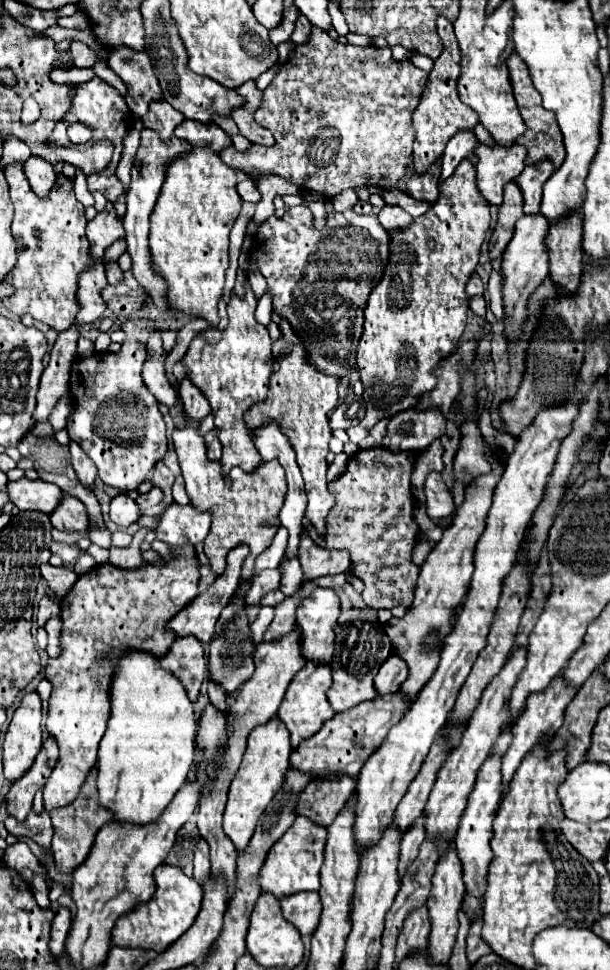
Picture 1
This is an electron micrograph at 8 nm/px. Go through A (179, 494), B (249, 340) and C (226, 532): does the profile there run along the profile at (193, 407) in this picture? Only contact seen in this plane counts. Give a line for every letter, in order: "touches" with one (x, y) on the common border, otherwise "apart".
A: apart
B: touches (200, 392)
C: touches (191, 418)

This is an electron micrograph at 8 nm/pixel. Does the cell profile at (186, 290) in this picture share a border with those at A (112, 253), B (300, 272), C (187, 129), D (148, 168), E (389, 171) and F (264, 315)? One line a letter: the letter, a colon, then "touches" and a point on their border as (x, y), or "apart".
A: apart
B: apart
C: touches (208, 148)
D: touches (149, 228)
E: touches (227, 164)
F: apart

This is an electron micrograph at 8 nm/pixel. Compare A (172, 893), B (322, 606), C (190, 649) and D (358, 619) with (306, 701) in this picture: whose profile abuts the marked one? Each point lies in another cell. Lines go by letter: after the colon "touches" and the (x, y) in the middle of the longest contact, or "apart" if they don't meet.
A: apart
B: touches (317, 663)
C: apart
D: touches (327, 690)

